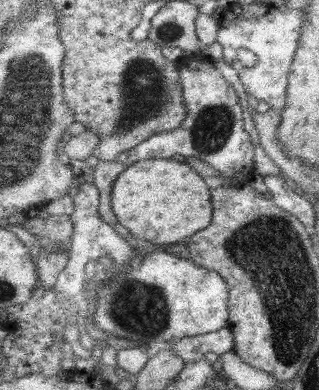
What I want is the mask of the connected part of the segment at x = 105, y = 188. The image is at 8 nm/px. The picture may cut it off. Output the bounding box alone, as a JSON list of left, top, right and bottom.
[94,162,125,224]

